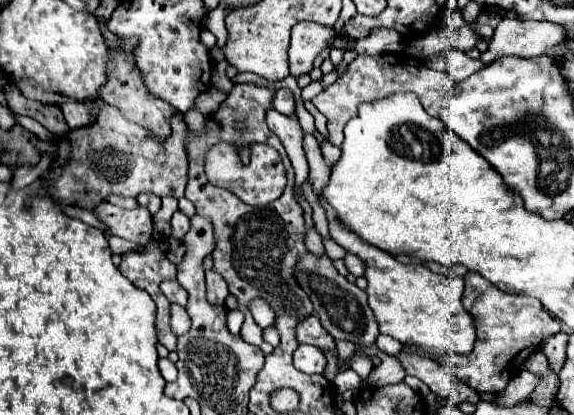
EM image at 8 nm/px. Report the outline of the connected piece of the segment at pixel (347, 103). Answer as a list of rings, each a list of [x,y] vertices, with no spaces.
[[[382,54],[382,56],[360,56],[360,60],[354,60],[348,66],[348,72],[336,80],[332,86],[324,88],[318,96],[312,98],[312,104],[328,118],[328,132],[330,142],[340,147],[344,136],[342,130],[350,118],[354,118],[356,108],[360,102],[370,102],[376,98],[386,98],[388,94],[396,92],[414,92],[420,98],[420,104],[430,116],[438,116],[442,108],[442,100],[452,90],[454,84],[448,76],[448,72],[436,72],[424,64],[420,58],[410,58],[406,54]]]

